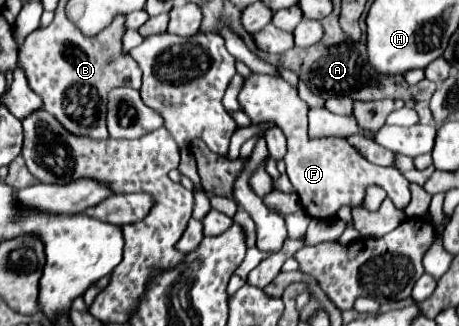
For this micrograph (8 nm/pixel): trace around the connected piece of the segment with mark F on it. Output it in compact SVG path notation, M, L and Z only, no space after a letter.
M254 74L246 78L244 88L238 96L244 112L250 116L251 124L272 120L282 128L288 138L288 152L284 156L286 174L300 196L300 204L304 212L318 220L334 218L342 204L360 206L364 198L364 190L372 184L384 188L388 198L396 204L396 208L404 208L410 202L408 180L396 172L394 168L376 166L368 162L356 148L352 148L346 138L308 138L308 104L300 100L298 92L282 78L272 78L264 74Z

